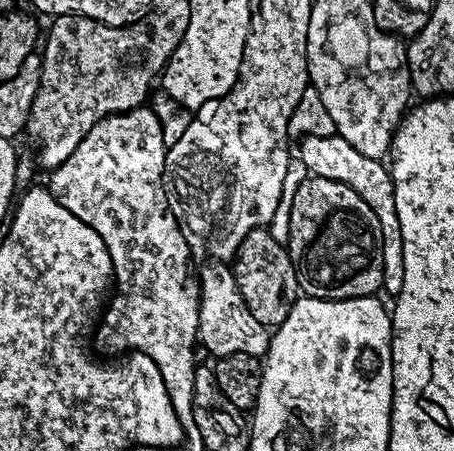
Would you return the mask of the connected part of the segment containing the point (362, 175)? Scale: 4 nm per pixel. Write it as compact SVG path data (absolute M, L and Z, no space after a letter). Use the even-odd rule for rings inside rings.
M337 135L332 137L303 136L301 141L302 161L310 168L309 172L313 176L336 179L352 187L352 191L356 191L356 195L360 195L360 199L364 199L364 203L372 207L382 232L382 289L390 292L390 295L397 295L404 283L404 255L402 254L400 219L396 215L394 180L390 178L389 168L377 157L360 155L360 151L352 147L352 143L348 143L343 137Z

